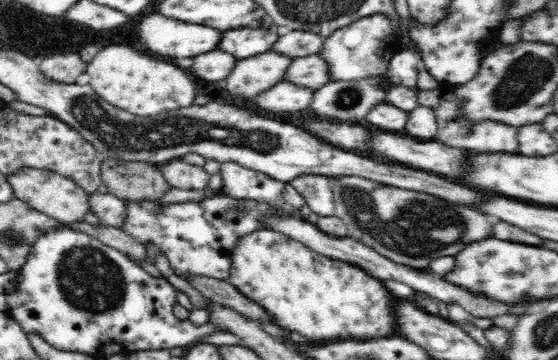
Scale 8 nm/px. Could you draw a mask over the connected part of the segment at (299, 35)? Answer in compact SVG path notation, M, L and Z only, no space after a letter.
M284 30L272 51L290 56L292 59L306 57L320 53L324 41L320 34L302 30Z

